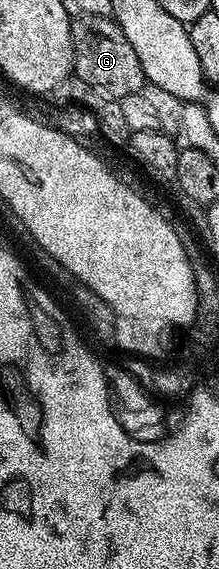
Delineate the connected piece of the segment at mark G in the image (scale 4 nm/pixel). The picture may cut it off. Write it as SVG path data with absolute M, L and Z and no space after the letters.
M77 16L72 22L72 66L75 79L109 98L134 94L146 81L142 62L134 54L134 46L126 42L120 25L107 16Z

